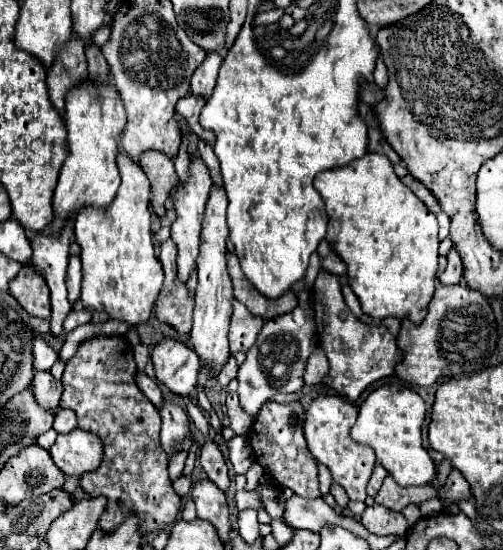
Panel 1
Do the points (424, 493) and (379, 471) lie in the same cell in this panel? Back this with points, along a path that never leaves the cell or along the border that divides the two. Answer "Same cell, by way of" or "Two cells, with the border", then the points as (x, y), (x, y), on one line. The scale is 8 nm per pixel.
Two cells, with the border (374, 497), (375, 494), (378, 494), (378, 491), (380, 490), (380, 487), (382, 486), (384, 479), (389, 474)

